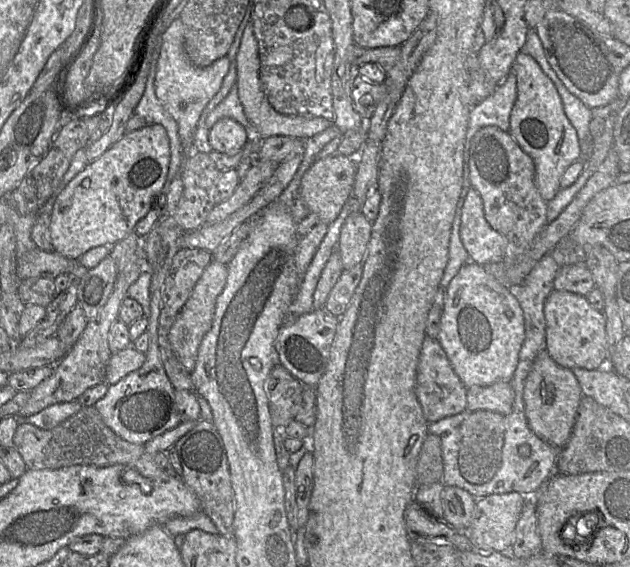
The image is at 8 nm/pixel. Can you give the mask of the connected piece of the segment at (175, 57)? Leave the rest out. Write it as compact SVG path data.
M176 18L163 34L156 66L155 93L166 111L177 122L183 159L190 153L196 152L193 149L193 139L197 121L202 110L219 90L229 65L230 61L226 55L206 67L193 65L184 49L184 25L180 18Z

